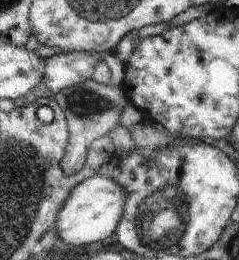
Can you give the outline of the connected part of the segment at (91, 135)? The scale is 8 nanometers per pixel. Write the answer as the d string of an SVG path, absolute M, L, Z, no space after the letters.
M93 79L70 88L64 88L56 93L55 100L64 112L69 131L68 145L61 162L65 174L78 172L84 166L91 142L108 135L111 129L120 124L119 118L128 101L126 99L127 97L120 86L99 84Z

